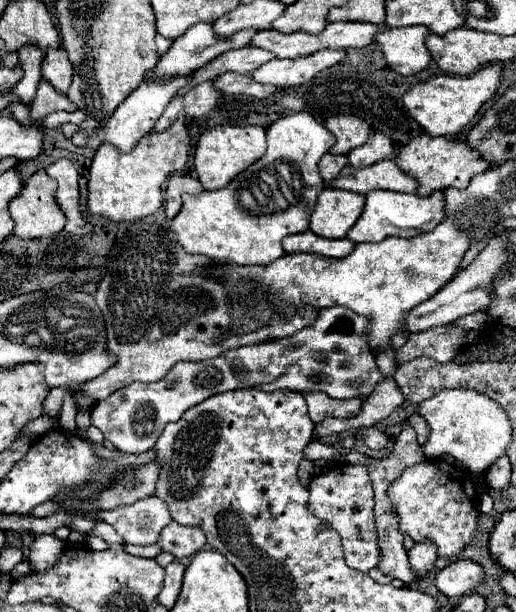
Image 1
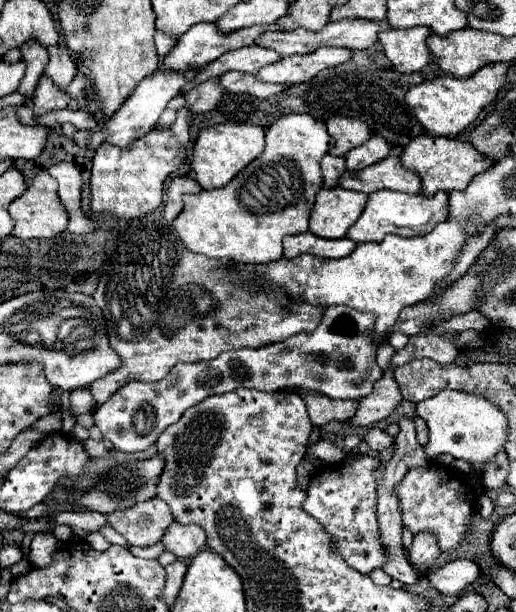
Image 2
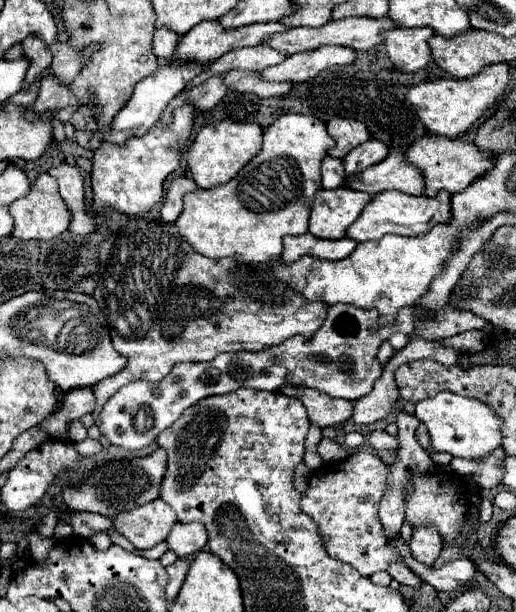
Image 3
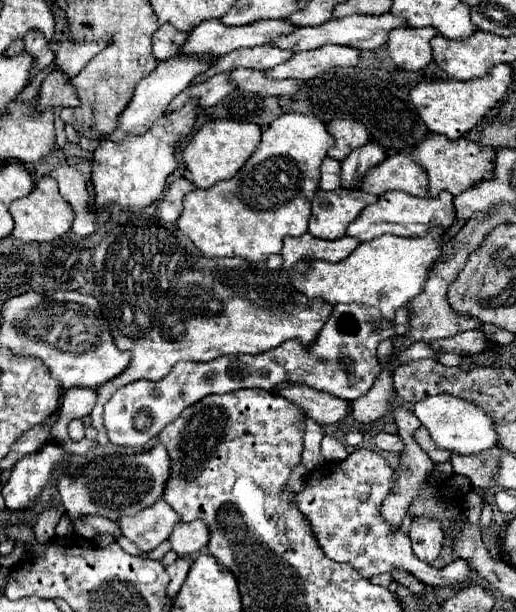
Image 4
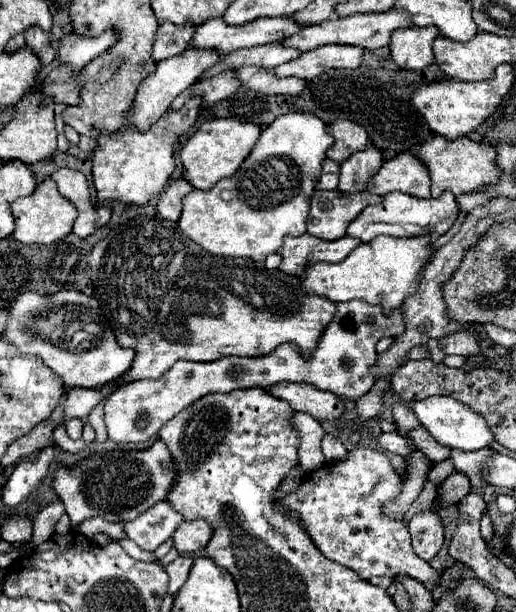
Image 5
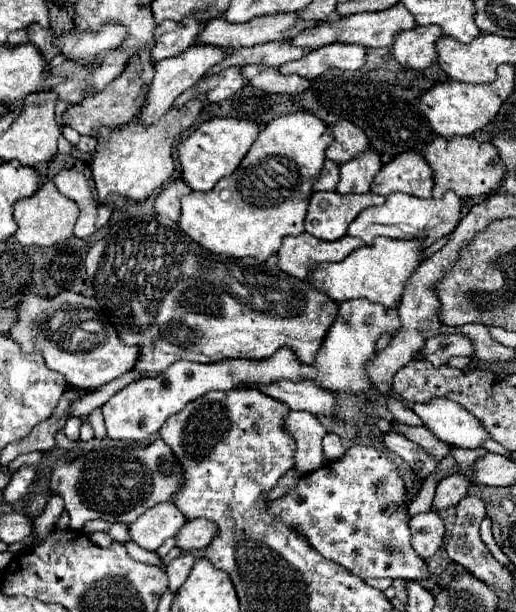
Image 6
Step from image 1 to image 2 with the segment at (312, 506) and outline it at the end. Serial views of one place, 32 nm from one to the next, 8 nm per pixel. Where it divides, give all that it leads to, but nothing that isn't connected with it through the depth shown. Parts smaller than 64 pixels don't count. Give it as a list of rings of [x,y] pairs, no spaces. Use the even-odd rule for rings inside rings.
[[[358,454],[354,460],[344,460],[318,468],[312,474],[310,486],[306,490],[304,510],[314,516],[324,532],[334,538],[334,550],[340,552],[344,562],[358,570],[360,574],[370,574],[386,564],[388,552],[380,540],[380,528],[376,520],[376,500],[378,500],[378,480],[376,470],[382,462],[368,454]]]

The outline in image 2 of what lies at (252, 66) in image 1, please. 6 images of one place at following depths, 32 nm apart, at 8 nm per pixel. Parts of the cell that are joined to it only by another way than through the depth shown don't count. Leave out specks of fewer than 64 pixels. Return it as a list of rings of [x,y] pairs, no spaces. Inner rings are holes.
[[[248,46],[248,48],[230,50],[230,52],[222,54],[220,58],[216,58],[206,68],[202,68],[196,74],[196,78],[186,84],[186,88],[182,92],[186,92],[188,88],[194,88],[200,82],[206,82],[206,80],[210,80],[214,76],[222,76],[224,72],[230,72],[230,70],[238,70],[238,72],[258,72],[266,64],[274,64],[278,60],[280,60],[280,54],[276,54],[274,50],[264,48],[264,46]]]

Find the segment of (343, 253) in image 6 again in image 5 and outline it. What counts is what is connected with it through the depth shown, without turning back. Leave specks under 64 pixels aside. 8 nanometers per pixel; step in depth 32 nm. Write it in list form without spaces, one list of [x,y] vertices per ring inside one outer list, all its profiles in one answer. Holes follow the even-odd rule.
[[[310,234],[302,236],[286,236],[280,248],[280,270],[292,276],[304,276],[304,268],[316,262],[342,262],[354,248],[358,248],[362,240],[352,236],[344,236],[336,242],[326,242]]]

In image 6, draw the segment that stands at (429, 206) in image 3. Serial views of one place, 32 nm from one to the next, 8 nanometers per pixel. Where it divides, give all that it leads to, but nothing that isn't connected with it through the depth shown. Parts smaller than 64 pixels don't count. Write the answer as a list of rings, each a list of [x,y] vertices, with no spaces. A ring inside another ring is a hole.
[[[446,192],[440,200],[436,198],[422,200],[422,198],[412,198],[408,194],[392,194],[386,198],[386,204],[360,212],[360,216],[350,224],[348,234],[362,238],[366,244],[374,244],[374,238],[384,236],[392,240],[414,240],[416,238],[416,240],[422,240],[424,246],[430,246],[442,236],[448,236],[450,232],[454,232],[454,228],[458,226],[462,218],[460,200],[462,198],[456,196],[454,192]],[[384,226],[390,226],[392,230],[386,230]]]

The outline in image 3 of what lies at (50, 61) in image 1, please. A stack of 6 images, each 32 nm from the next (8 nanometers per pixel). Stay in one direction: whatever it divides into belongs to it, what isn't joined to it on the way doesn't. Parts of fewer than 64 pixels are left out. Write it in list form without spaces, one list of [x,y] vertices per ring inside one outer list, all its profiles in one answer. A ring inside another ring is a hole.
[[[58,42],[58,44],[52,44],[50,50],[54,54],[50,64],[52,74],[56,74],[64,84],[70,84],[98,48],[96,46],[72,48],[68,42]]]

